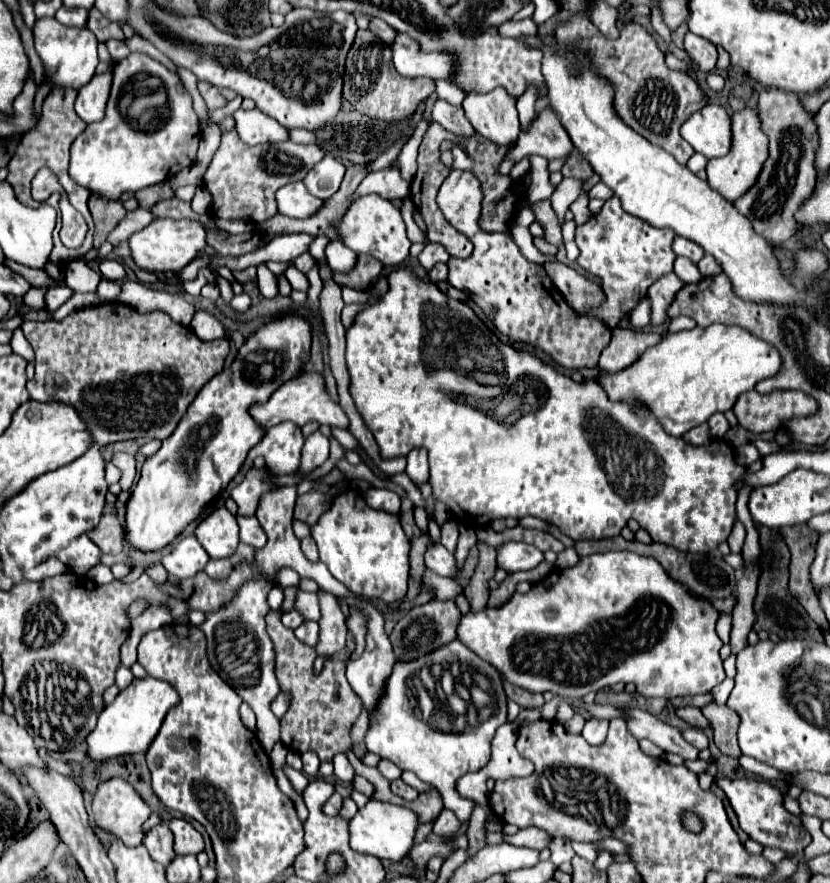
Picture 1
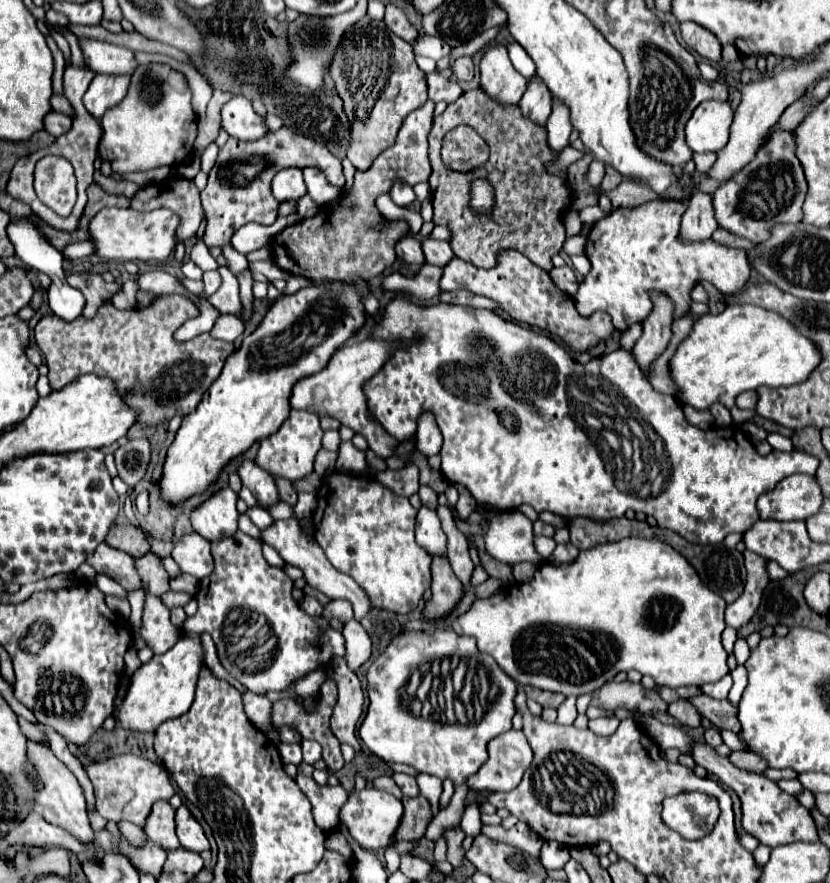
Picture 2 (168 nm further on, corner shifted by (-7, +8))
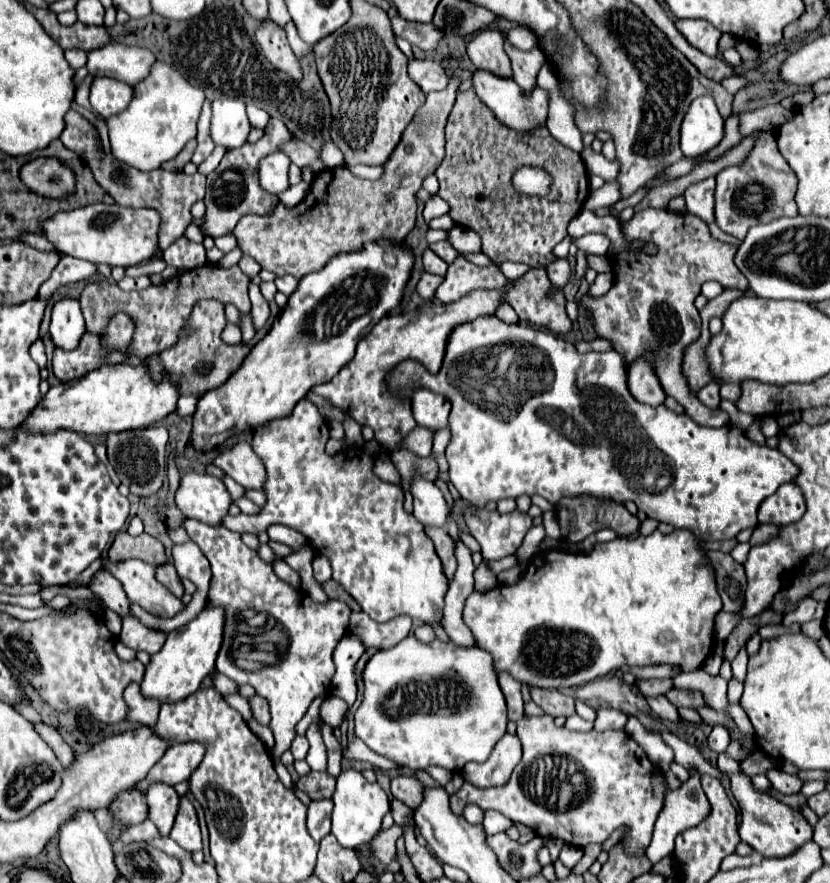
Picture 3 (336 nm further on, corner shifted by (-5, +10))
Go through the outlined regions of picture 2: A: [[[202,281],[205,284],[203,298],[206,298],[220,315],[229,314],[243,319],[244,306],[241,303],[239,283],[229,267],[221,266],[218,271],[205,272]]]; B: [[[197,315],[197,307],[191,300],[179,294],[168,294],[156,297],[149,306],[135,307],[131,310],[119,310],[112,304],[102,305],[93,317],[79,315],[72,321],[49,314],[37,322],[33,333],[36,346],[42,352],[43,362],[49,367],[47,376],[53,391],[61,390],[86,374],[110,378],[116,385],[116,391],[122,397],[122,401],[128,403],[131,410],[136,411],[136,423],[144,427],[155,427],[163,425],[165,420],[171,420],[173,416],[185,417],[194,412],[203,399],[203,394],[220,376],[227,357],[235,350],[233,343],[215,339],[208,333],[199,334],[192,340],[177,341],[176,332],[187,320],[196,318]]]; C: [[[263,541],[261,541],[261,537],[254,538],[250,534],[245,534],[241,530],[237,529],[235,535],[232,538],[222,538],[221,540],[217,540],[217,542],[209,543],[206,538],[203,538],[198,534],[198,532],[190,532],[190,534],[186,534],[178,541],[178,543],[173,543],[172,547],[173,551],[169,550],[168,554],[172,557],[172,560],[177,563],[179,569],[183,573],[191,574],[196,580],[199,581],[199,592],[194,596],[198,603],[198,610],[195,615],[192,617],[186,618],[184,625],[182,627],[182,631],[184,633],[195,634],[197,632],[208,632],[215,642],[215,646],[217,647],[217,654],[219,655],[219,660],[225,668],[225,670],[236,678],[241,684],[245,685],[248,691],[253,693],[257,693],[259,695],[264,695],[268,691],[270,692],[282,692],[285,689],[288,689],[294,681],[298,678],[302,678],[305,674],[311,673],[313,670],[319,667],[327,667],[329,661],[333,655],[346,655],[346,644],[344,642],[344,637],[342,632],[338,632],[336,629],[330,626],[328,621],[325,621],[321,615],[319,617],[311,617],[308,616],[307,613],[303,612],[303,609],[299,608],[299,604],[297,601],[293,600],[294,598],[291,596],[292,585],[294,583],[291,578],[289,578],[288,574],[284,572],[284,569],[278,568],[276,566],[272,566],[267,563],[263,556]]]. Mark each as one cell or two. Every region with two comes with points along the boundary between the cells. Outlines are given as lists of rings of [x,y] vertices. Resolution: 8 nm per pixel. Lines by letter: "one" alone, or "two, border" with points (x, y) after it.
A: two, border (217, 271), (220, 273), (221, 283), (212, 294), (204, 297)
B: one
C: two, border (211, 543), (210, 553), (213, 559), (213, 566), (210, 573), (199, 581)

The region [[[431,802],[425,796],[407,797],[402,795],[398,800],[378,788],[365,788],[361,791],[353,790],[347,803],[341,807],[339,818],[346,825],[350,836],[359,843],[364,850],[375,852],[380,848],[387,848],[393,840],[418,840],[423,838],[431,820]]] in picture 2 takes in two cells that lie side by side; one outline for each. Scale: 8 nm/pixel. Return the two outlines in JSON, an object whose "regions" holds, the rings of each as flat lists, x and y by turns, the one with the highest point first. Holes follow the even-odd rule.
{"regions":[[[365,788,361,791,353,790,347,803,341,807,339,818,346,825,350,836,359,843,364,850,375,852,380,848,387,848,393,840,396,840,396,832,399,828,401,817,404,813,402,800,398,800,378,788]],[[402,795,404,813,396,832,396,841,423,838,431,820,431,802,425,796,407,797]]]}

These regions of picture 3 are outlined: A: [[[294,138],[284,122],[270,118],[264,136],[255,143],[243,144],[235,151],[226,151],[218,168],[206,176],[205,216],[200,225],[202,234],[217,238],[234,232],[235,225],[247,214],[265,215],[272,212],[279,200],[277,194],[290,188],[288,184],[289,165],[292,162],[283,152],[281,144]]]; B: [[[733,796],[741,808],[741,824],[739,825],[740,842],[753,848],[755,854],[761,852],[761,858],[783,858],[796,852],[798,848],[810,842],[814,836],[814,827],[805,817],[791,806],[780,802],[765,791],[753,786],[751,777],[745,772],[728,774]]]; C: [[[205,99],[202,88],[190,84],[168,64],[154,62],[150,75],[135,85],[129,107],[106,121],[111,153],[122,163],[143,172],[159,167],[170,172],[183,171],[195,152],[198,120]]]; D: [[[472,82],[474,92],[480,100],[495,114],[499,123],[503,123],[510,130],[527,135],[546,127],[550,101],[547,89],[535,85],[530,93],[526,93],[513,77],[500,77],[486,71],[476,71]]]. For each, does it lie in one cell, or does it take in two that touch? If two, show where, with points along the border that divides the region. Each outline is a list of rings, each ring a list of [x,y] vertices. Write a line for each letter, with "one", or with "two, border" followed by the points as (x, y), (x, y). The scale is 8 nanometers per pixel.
A: two, border (278, 151), (265, 155), (255, 167), (259, 185), (276, 195)
B: one
C: two, border (195, 139), (192, 139), (178, 154), (167, 160), (160, 167)
D: one

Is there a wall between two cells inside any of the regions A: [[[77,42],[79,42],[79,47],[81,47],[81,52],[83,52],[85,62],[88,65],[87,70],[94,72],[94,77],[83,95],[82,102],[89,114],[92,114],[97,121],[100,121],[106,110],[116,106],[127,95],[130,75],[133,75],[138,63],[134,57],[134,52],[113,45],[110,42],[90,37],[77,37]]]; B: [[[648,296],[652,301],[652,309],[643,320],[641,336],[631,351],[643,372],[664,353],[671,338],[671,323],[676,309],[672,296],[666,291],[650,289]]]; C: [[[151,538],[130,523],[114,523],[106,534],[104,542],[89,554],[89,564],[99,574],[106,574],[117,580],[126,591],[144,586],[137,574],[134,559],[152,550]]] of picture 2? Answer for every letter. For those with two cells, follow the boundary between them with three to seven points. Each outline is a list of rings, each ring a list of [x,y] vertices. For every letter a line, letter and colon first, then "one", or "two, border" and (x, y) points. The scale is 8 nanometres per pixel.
A: two, border (94, 73), (108, 72), (129, 75)
B: one
C: two, border (104, 542), (112, 547), (122, 549), (134, 558)

